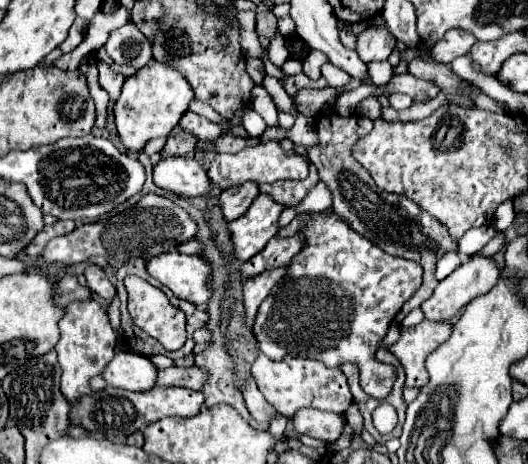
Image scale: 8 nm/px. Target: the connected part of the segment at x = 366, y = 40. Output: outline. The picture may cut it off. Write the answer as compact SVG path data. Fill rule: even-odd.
M366 28L364 32L358 34L356 52L360 60L368 64L372 60L388 60L394 46L396 46L396 40L388 32L388 28Z

